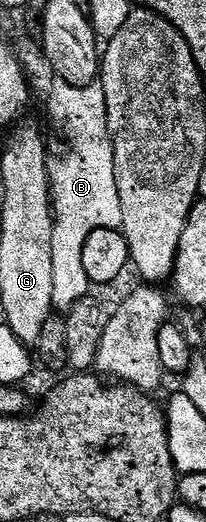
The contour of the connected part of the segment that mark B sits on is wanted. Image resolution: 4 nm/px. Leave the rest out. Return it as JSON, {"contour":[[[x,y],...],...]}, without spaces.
{"contour":[[[56,83],[48,97],[48,113],[68,144],[68,153],[61,155],[60,165],[52,163],[48,166],[54,210],[52,308],[67,311],[89,296],[90,282],[86,271],[82,271],[82,247],[86,247],[90,231],[120,229],[122,199],[118,199],[118,183],[114,175],[114,143],[110,139],[106,119],[106,95],[100,84]]]}

